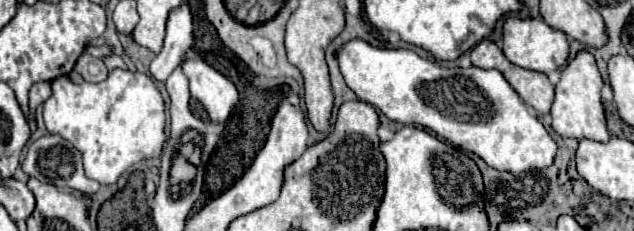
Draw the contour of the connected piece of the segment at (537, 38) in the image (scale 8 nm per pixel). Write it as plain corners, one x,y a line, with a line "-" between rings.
508,18
504,24
502,48
504,48
504,56
512,64
526,70
534,70
534,72
544,72
544,74
564,68
570,56
570,44
568,44
566,34
552,30
542,18
528,18
528,20

